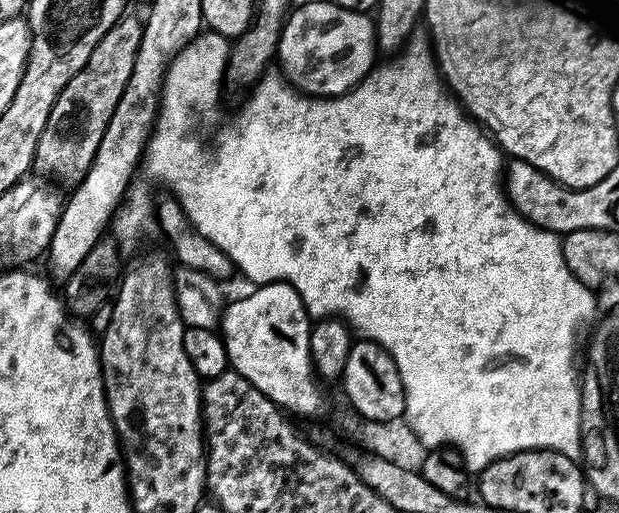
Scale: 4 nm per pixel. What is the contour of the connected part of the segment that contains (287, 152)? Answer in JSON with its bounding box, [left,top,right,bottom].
[144,33,599,473]

